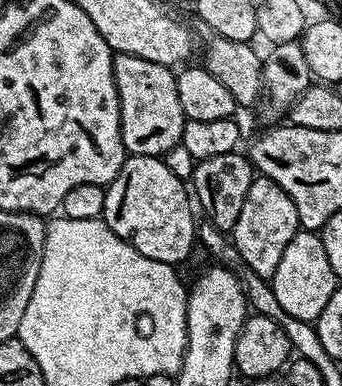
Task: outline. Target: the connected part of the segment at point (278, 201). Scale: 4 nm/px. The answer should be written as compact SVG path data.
M258 175L248 188L248 197L244 197L244 209L240 209L240 218L236 221L232 232L232 247L243 260L245 266L250 267L262 279L273 280L276 273L276 265L280 265L280 256L288 241L300 229L296 205L292 205L292 197L276 185L268 177Z

